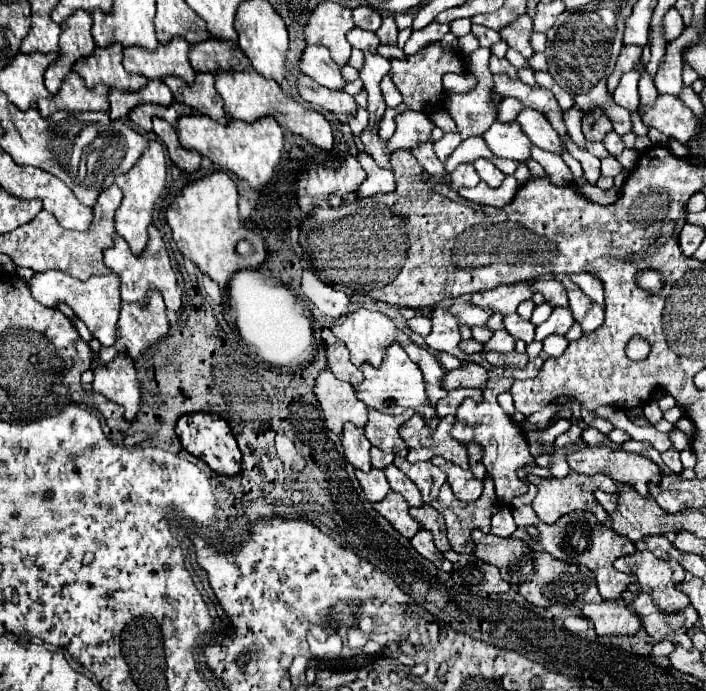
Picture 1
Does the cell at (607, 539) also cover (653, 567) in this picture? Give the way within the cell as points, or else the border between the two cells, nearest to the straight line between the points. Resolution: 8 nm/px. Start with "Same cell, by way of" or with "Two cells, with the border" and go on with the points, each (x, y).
Two cells, with the border (628, 591), (628, 587), (636, 581), (636, 577), (617, 570), (614, 567), (614, 563), (617, 558), (634, 554), (636, 551)

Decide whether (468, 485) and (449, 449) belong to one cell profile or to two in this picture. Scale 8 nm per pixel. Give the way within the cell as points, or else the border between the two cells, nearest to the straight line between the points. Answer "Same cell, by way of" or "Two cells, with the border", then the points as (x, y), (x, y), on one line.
Two cells, with the border (431, 461), (433, 456), (439, 455), (465, 470), (469, 469)

